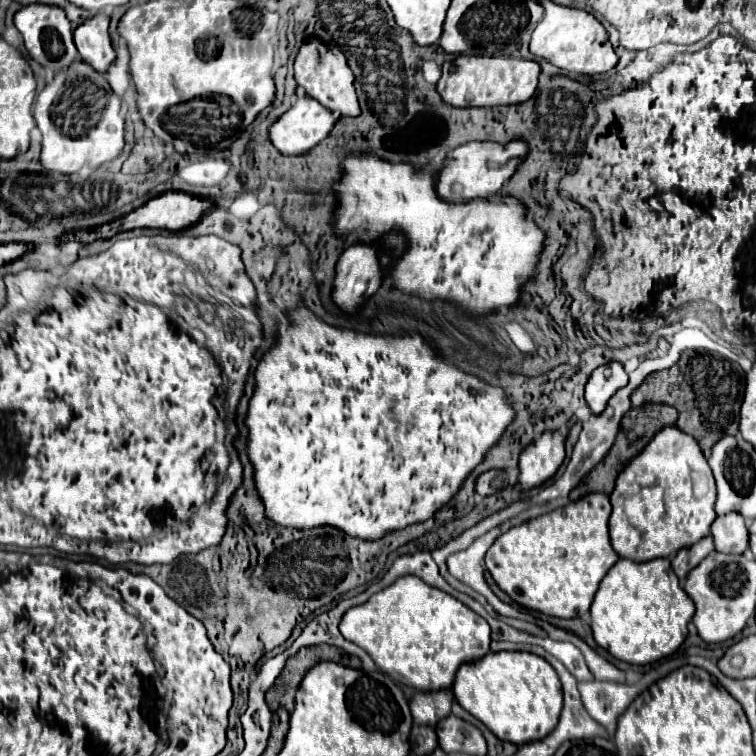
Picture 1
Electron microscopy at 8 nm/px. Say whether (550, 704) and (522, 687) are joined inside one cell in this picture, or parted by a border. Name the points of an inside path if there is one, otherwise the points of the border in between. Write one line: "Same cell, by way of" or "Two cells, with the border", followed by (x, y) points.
Same cell, by way of (548, 695), (540, 695), (539, 711), (527, 716)

